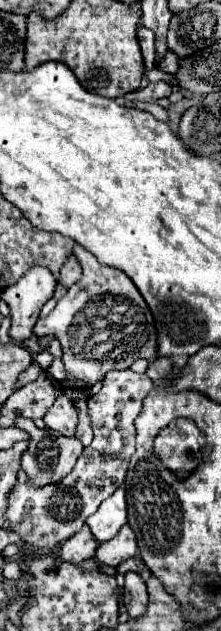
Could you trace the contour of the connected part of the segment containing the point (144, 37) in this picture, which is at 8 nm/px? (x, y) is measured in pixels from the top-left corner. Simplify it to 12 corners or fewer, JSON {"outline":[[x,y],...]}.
{"outline":[[140,26],[138,44],[146,70],[154,64],[154,32]]}

